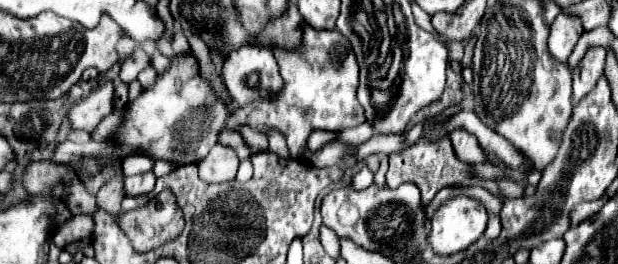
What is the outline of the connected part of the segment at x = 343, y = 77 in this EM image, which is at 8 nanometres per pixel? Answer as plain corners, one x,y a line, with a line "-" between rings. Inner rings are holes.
305,23
301,25
301,31
303,37
297,49
283,49
277,45
271,47
279,63
283,87
277,93
269,93
265,99
239,107
231,115
231,121
227,121
229,131
239,131
243,125
257,133
277,129
285,135
291,157
301,155
311,129
339,131
363,123
363,107
355,97
355,89
359,85
359,67
355,53
351,53
351,45
347,45
347,39
335,29
317,31

